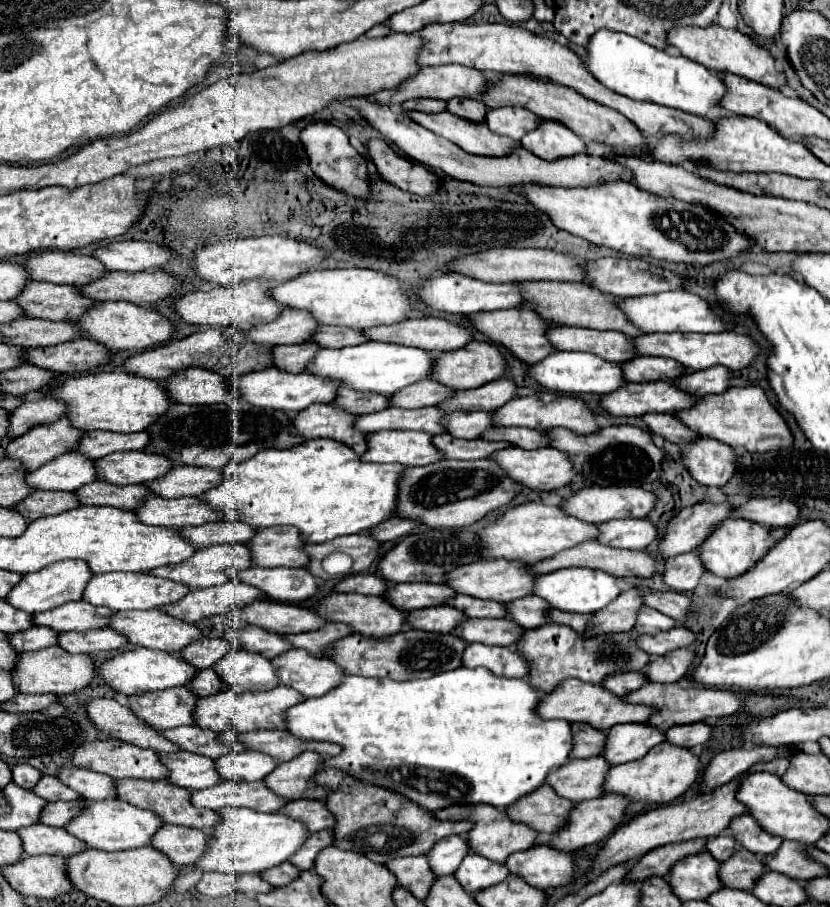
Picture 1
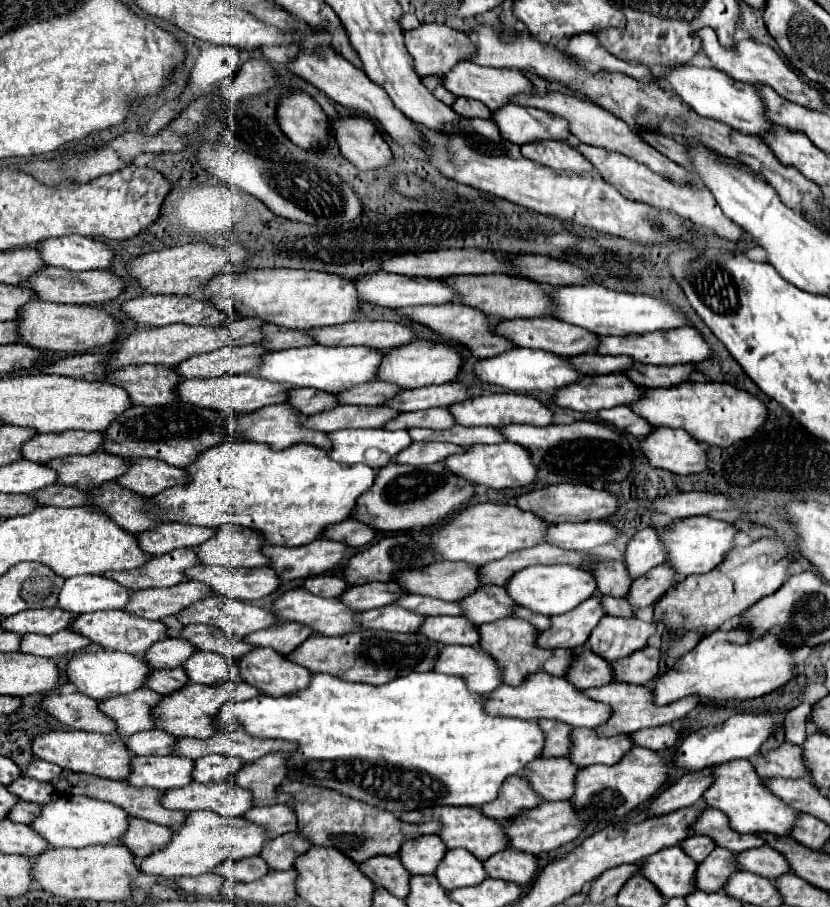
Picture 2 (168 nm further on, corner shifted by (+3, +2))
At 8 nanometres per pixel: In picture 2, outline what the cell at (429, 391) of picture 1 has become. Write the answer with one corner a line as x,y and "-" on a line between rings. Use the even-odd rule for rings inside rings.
373,381
373,383
357,385
357,387
349,389
349,391
343,391
337,397
339,397
339,403
343,403
343,405
369,405
369,407
373,407
373,405
387,403
399,391
403,391
403,389
393,385
393,383

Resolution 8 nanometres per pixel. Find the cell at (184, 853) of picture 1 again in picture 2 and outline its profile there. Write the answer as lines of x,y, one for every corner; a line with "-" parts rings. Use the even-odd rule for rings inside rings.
137,817
129,819
129,831
123,835
121,843
127,845
137,859
143,859
147,853
155,853
171,839
171,827
155,825

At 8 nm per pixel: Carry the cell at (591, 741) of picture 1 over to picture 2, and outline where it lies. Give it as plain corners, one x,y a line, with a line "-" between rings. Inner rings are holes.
543,719
539,721
539,725
547,735
543,757
569,757
573,729
569,725
563,725
561,721
551,721
551,719

